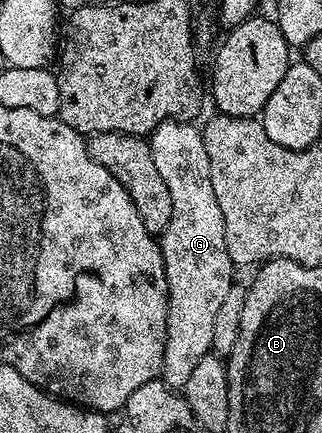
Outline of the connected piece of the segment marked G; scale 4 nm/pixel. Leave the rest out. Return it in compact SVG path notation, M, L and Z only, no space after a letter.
M164 122L156 126L147 138L151 156L155 156L155 168L159 168L159 176L163 176L163 184L167 184L171 192L171 224L167 224L159 238L169 285L167 344L159 378L174 388L184 388L199 360L212 351L215 316L227 292L235 284L235 267L231 256L227 256L227 240L223 236L223 212L219 212L219 200L215 200L215 187L211 185L211 160L207 160L201 130L195 127L187 122Z

